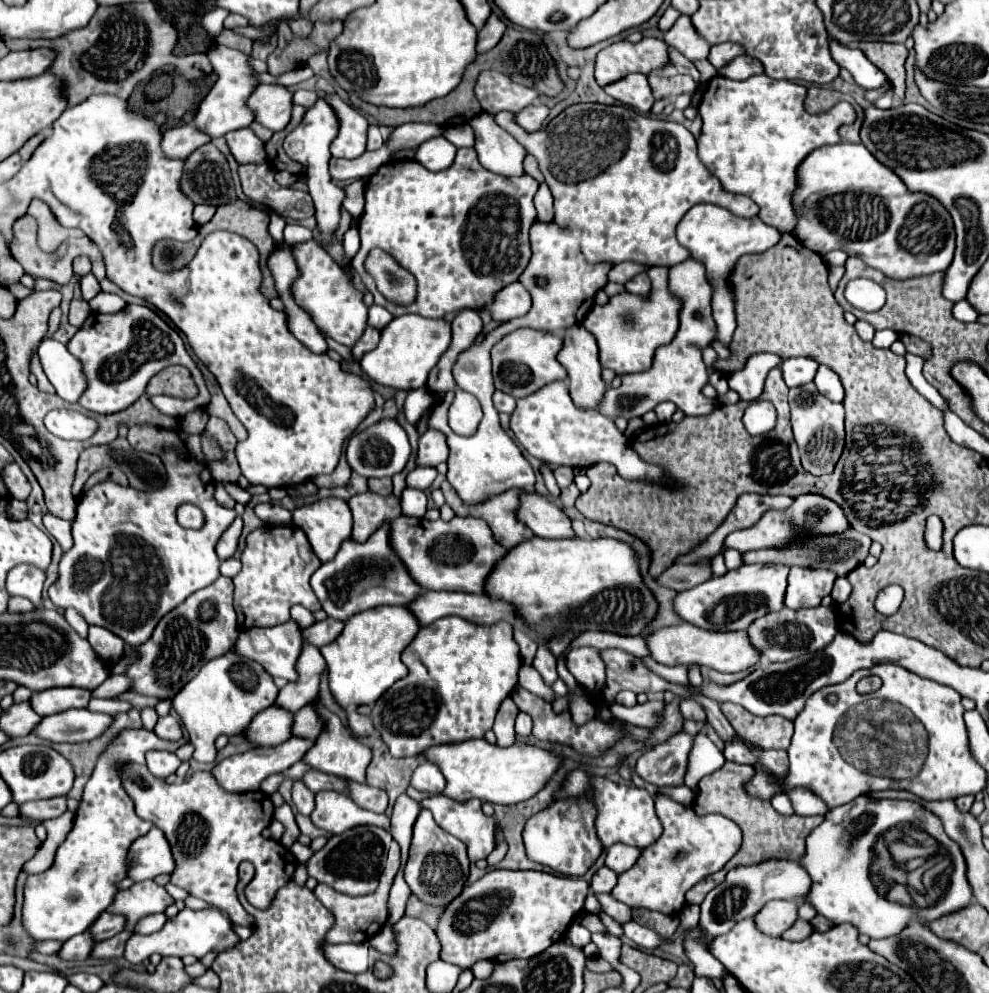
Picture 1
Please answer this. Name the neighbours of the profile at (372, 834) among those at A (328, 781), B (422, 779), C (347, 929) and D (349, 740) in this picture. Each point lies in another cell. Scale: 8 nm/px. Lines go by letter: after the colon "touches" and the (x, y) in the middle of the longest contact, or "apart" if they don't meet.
A: apart
B: apart
C: touches (357, 895)
D: apart

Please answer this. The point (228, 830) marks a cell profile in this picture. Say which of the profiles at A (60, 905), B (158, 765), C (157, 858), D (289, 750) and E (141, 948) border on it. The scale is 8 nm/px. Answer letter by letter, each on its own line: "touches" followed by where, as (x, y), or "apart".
A: touches (129, 794)
B: touches (152, 773)
C: touches (169, 847)
D: touches (226, 790)
E: touches (223, 913)

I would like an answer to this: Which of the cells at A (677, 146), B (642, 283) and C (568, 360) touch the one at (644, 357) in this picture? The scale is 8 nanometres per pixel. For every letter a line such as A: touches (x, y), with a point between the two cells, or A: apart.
A: touches (658, 265)
B: touches (649, 290)
C: touches (596, 343)

